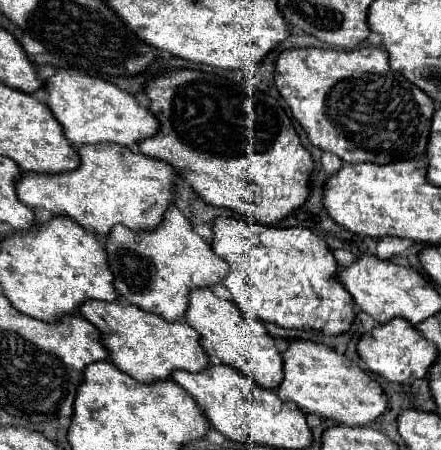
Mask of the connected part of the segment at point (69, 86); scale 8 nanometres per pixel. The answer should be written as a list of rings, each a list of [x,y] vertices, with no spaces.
[[[58,69],[54,77],[46,81],[44,87],[50,95],[48,107],[64,129],[64,135],[74,145],[94,145],[94,143],[118,143],[124,147],[132,147],[148,137],[154,137],[160,127],[154,113],[142,107],[134,95],[118,89],[116,85],[88,77],[76,69]]]

